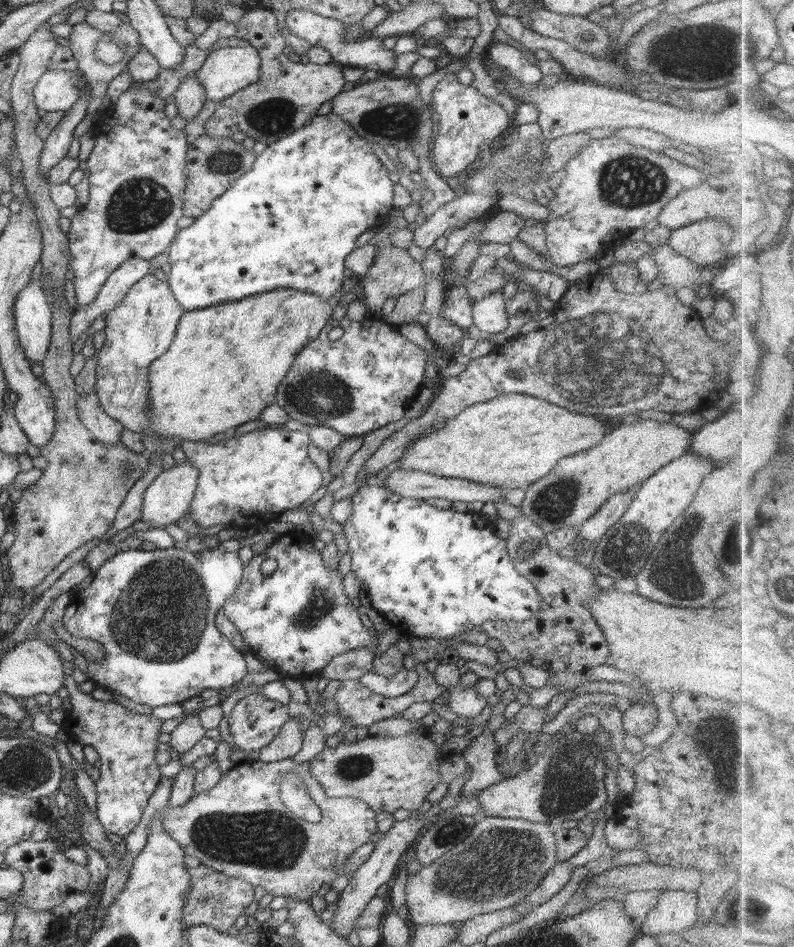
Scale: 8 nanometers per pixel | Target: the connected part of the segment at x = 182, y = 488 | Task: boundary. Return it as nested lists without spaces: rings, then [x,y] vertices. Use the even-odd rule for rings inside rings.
[[[187,459],[171,469],[163,469],[144,491],[139,520],[150,522],[154,528],[165,528],[168,524],[180,520],[188,512],[191,500],[194,498],[198,473],[198,469]]]

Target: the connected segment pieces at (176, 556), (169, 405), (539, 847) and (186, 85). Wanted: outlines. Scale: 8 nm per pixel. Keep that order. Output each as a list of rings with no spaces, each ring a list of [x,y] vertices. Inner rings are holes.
[[[174,546],[165,549],[155,549],[153,551],[146,551],[143,549],[125,550],[110,557],[96,572],[94,580],[90,582],[90,586],[86,589],[77,590],[73,594],[68,610],[63,616],[63,624],[66,630],[72,636],[78,638],[91,638],[100,642],[104,646],[104,658],[102,663],[96,661],[87,661],[88,670],[91,672],[91,679],[96,686],[105,688],[105,690],[116,690],[120,694],[126,696],[130,700],[151,706],[153,709],[159,706],[166,706],[169,704],[182,704],[185,700],[199,696],[199,694],[206,690],[206,688],[214,688],[221,692],[227,690],[230,686],[237,684],[246,676],[247,664],[245,661],[244,652],[234,646],[215,625],[215,616],[221,610],[222,605],[237,592],[242,583],[243,576],[242,560],[238,557],[237,552],[230,552],[222,547],[216,547],[210,550],[203,550],[200,552],[190,552],[190,550],[183,546]]]
[[[280,288],[230,303],[185,311],[170,349],[149,367],[148,435],[153,438],[158,435],[162,444],[176,438],[199,442],[220,433],[232,433],[245,422],[258,419],[268,405],[277,401],[276,390],[296,354],[324,331],[343,294],[340,290],[334,297],[322,300],[316,294]]]
[[[480,817],[470,836],[453,851],[446,852],[432,864],[408,875],[405,899],[410,912],[410,924],[413,927],[462,924],[474,916],[512,908],[541,884],[548,871],[559,861],[554,829],[555,825],[551,823],[530,822],[518,818]]]
[[[191,72],[191,74],[183,78],[173,96],[178,109],[177,114],[187,122],[196,120],[195,116],[202,110],[202,106],[208,99],[206,90],[197,79],[195,72]]]

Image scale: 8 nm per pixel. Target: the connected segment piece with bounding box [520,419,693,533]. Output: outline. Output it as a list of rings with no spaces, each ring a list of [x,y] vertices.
[[[639,419],[608,432],[598,447],[590,448],[558,461],[554,472],[525,490],[520,510],[545,533],[559,528],[580,527],[592,518],[610,496],[620,494],[646,480],[658,468],[691,451],[693,432],[674,423]]]

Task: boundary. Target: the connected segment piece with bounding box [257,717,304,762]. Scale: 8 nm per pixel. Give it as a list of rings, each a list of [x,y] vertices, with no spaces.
[[[291,717],[280,729],[268,746],[262,747],[258,755],[258,761],[274,762],[292,758],[303,745],[304,731],[300,719]]]

